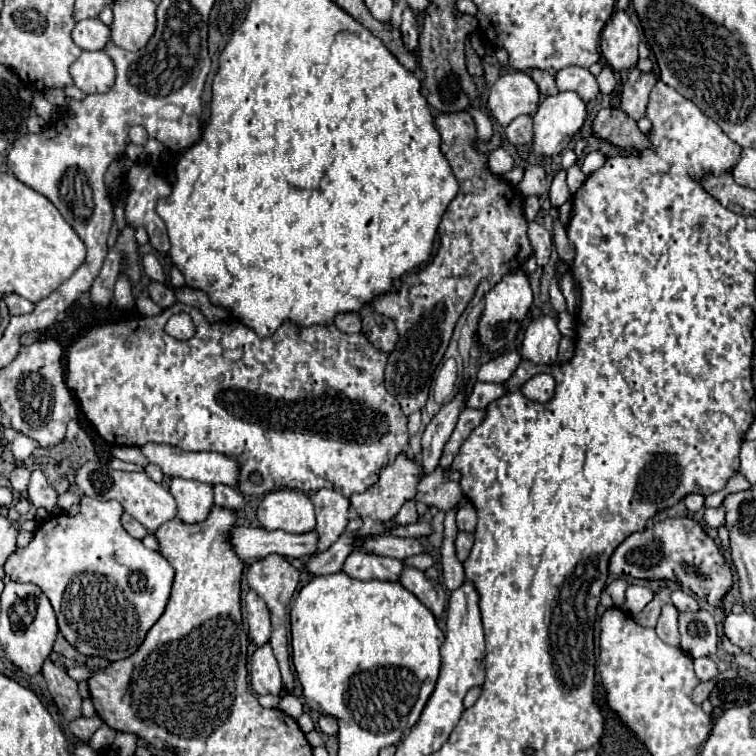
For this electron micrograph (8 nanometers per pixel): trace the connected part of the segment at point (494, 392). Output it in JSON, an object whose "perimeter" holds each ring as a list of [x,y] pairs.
{"perimeter":[[[475,383],[471,395],[465,401],[465,407],[473,407],[473,409],[485,409],[491,401],[495,401],[497,397],[505,395],[505,385],[497,385],[497,383]]]}

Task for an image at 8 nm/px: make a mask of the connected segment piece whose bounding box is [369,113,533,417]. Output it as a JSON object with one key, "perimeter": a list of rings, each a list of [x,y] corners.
{"perimeter":[[[469,113],[439,115],[435,125],[441,133],[441,151],[461,185],[441,219],[439,251],[427,267],[403,275],[399,291],[387,291],[369,303],[373,311],[395,321],[399,341],[387,359],[385,389],[393,393],[407,417],[425,407],[431,381],[447,351],[455,323],[473,299],[481,279],[489,279],[495,285],[507,273],[521,269],[533,255],[521,191],[491,173],[487,165],[491,151],[501,147],[501,135],[493,133],[489,141],[481,141]]]}

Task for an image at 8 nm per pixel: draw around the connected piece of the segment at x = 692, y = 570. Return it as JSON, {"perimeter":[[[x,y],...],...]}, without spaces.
{"perimeter":[[[689,515],[667,517],[651,529],[629,535],[613,553],[609,571],[617,577],[633,577],[647,581],[677,581],[699,599],[723,609],[723,599],[733,587],[733,571],[723,551],[705,533],[705,529]]]}

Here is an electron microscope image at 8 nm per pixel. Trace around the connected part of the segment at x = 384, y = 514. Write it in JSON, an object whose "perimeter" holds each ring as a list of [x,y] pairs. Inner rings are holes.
{"perimeter":[[[405,453],[397,455],[397,459],[387,465],[381,473],[379,473],[379,479],[375,485],[371,485],[365,493],[357,493],[357,495],[351,495],[349,501],[351,501],[351,507],[359,513],[359,517],[371,517],[373,521],[379,521],[379,523],[385,523],[389,519],[393,519],[401,505],[405,505],[405,501],[411,501],[415,499],[417,495],[417,485],[419,485],[419,479],[421,479],[421,467],[415,463],[415,459],[409,459]]]}

